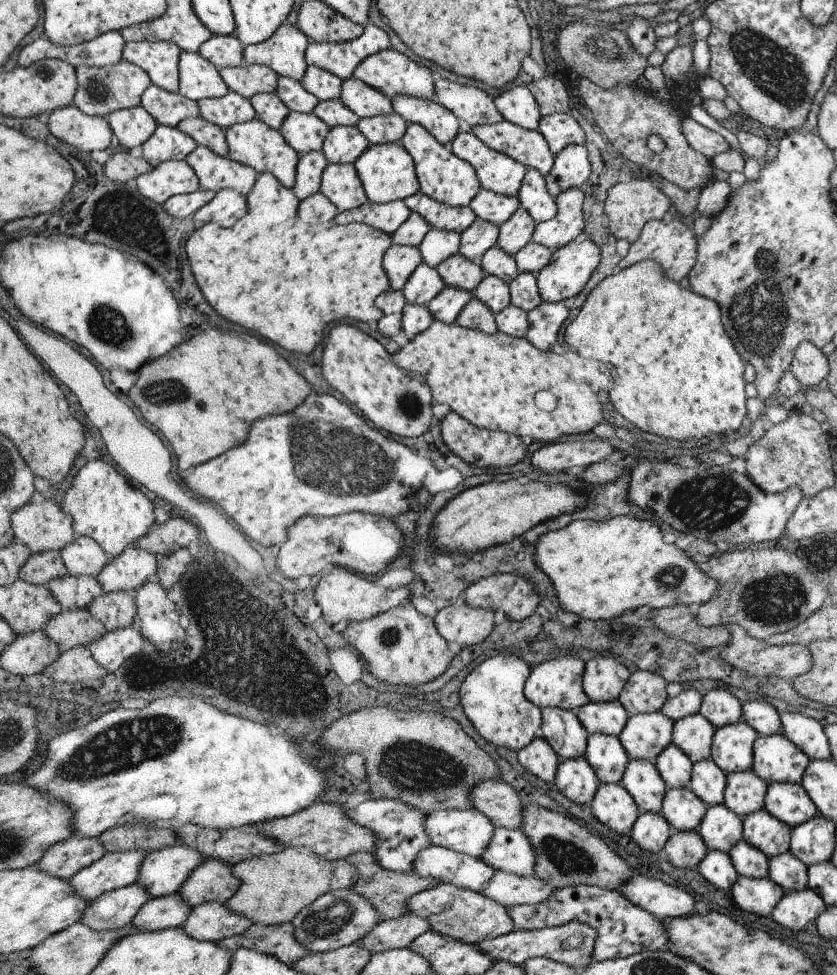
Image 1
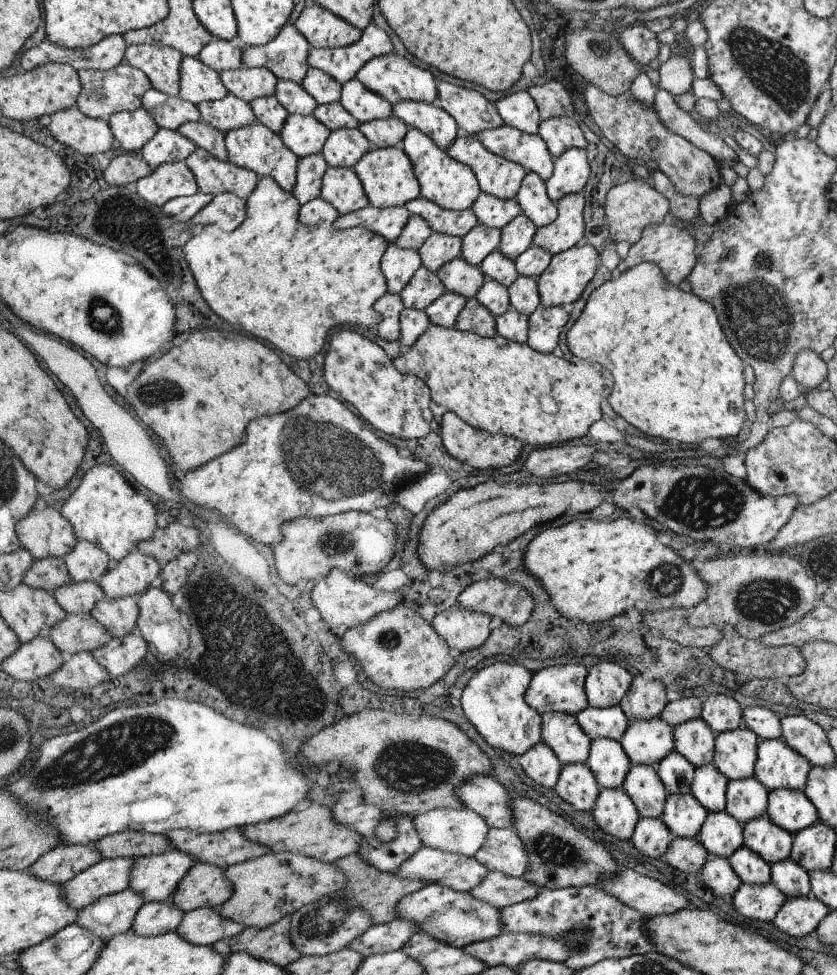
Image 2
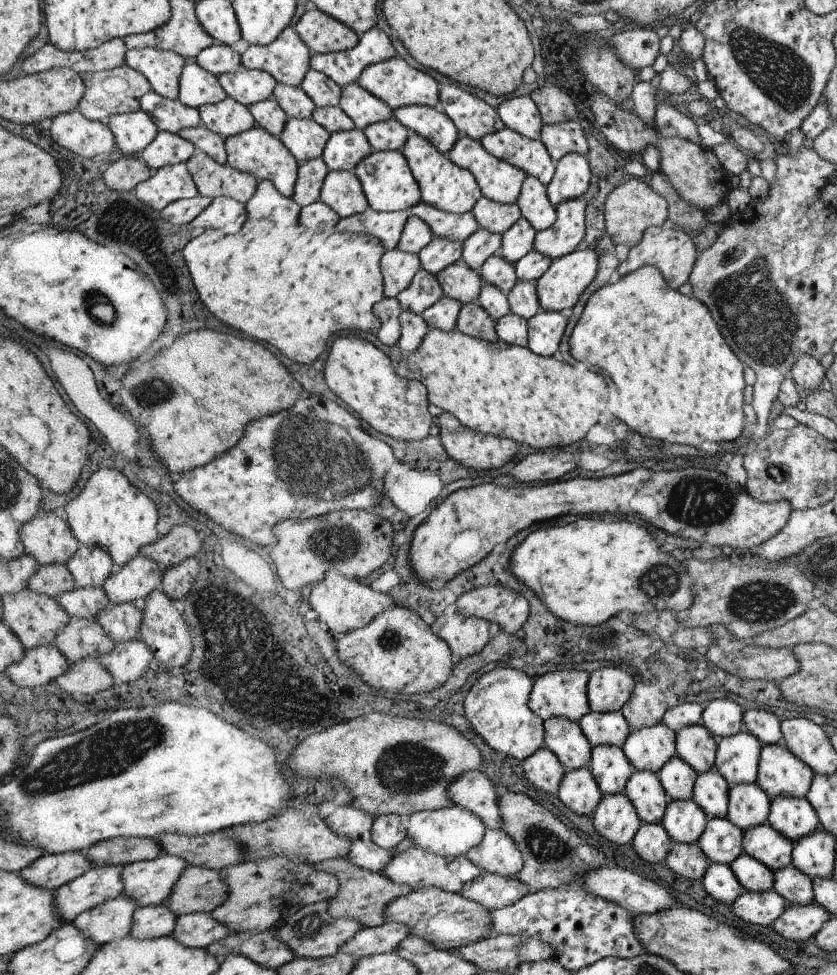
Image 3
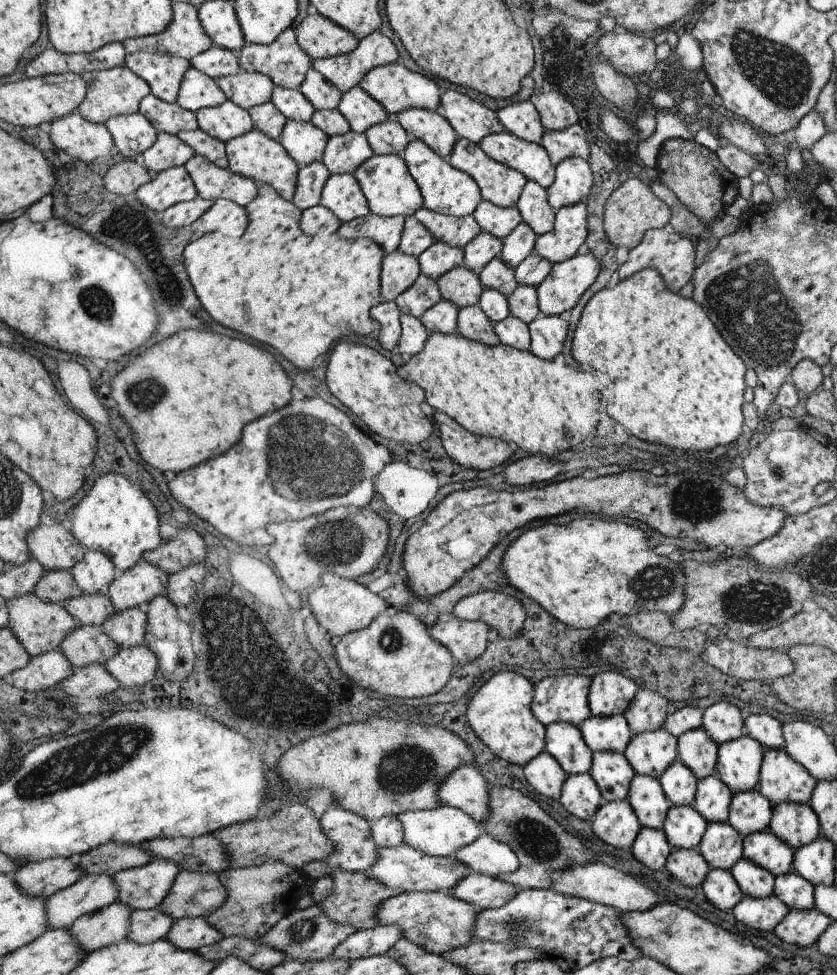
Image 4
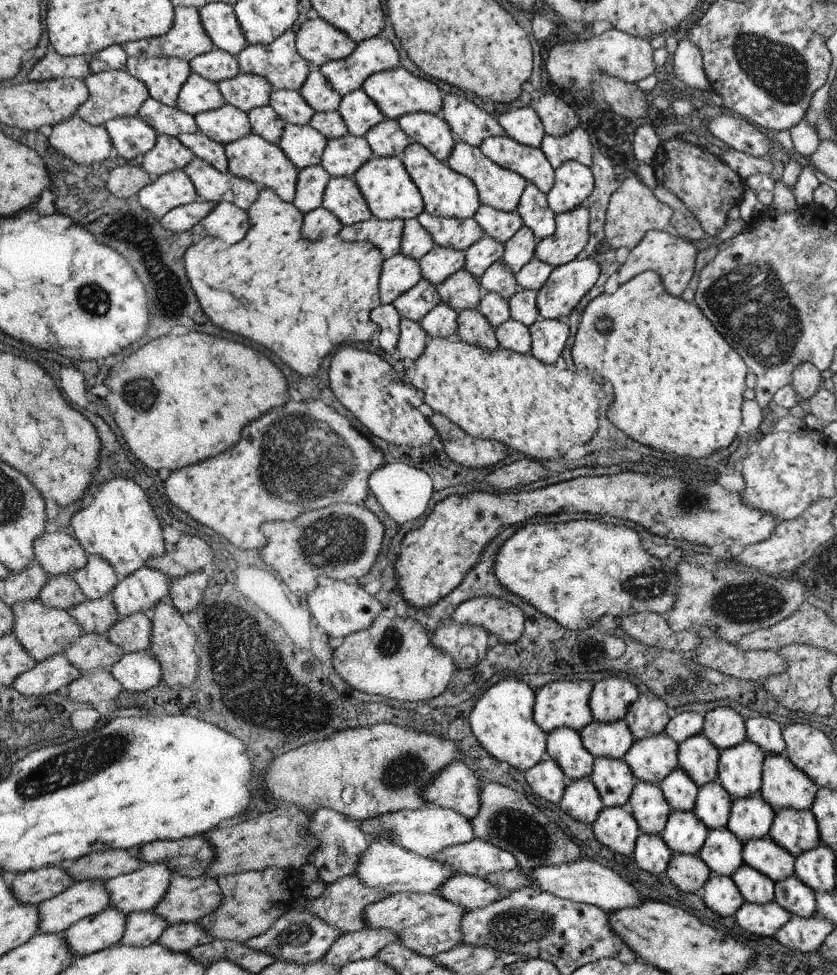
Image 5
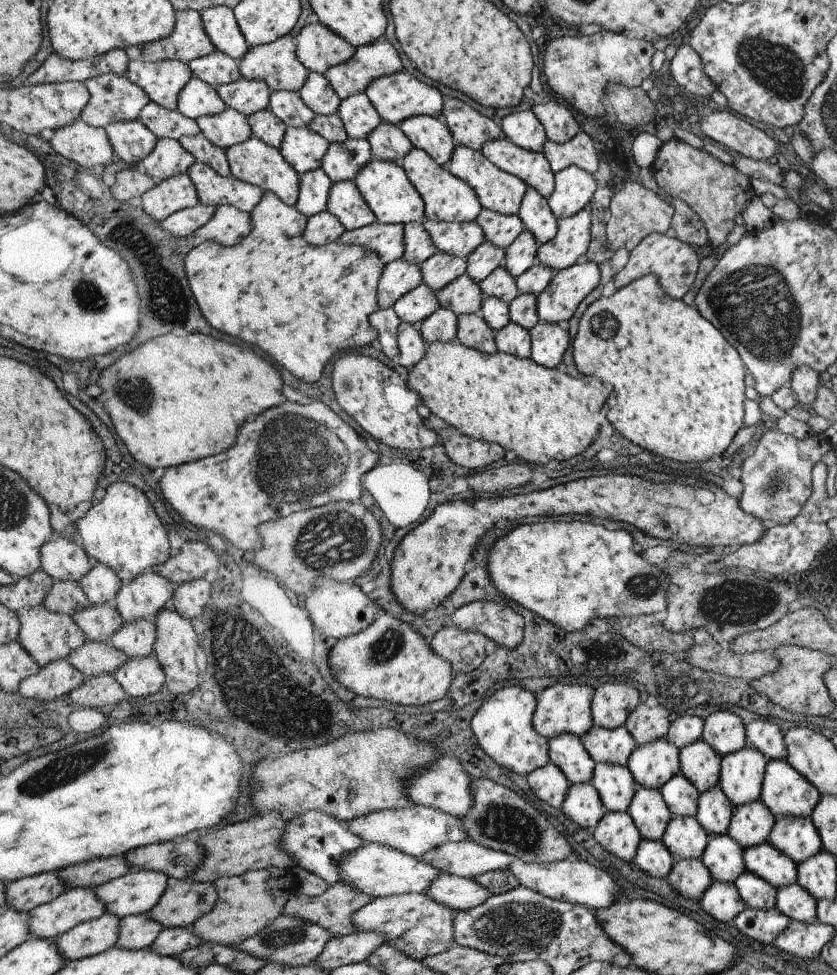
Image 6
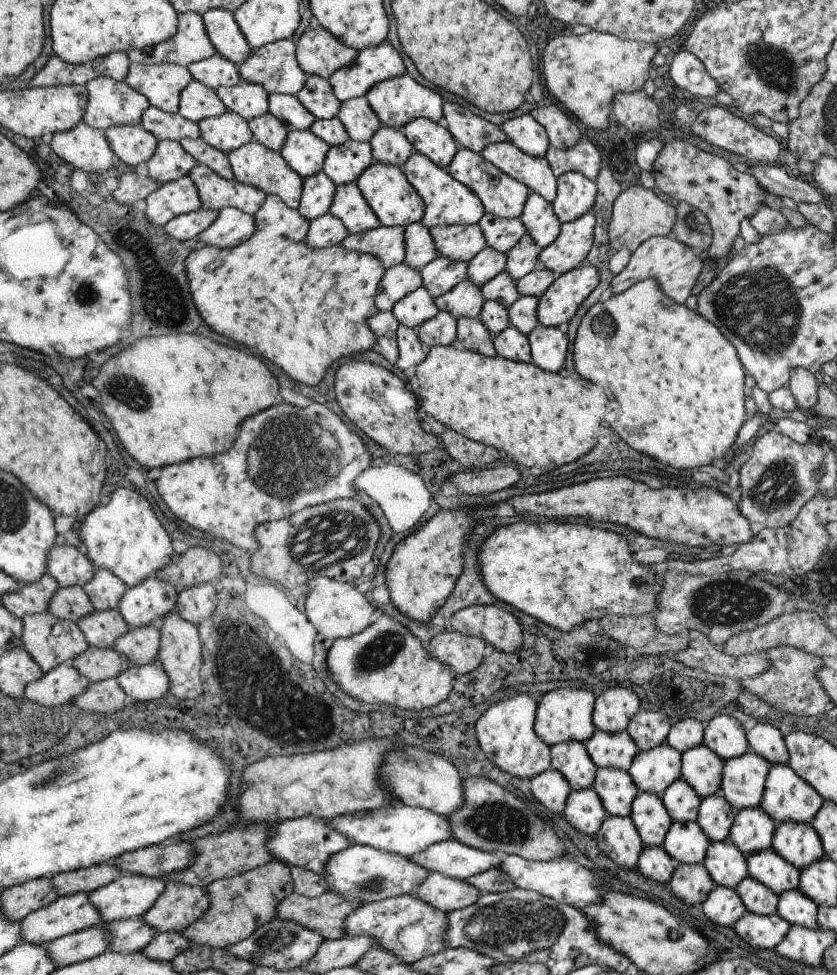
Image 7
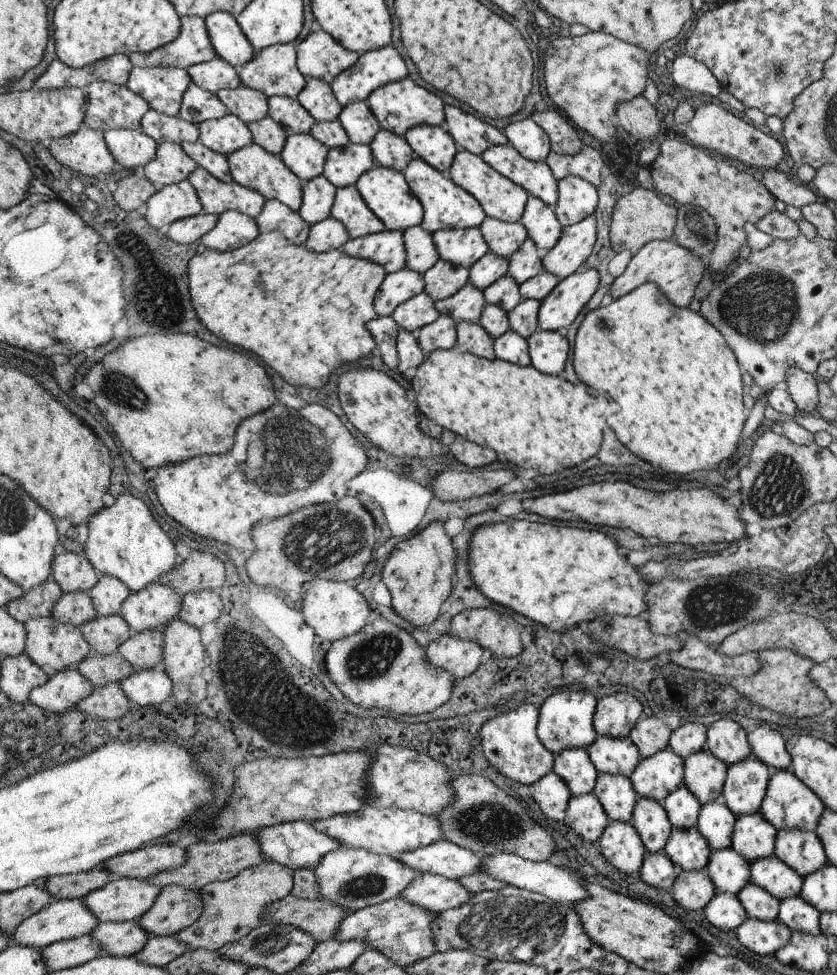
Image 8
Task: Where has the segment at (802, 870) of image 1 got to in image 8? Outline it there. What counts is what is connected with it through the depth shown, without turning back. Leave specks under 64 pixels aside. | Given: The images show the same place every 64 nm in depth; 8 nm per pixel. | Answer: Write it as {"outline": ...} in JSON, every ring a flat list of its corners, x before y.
{"outline":[[793,896,779,902,779,916,777,920,791,928,791,932,805,932,811,936,821,934,819,926,819,910,805,902,801,896]]}

